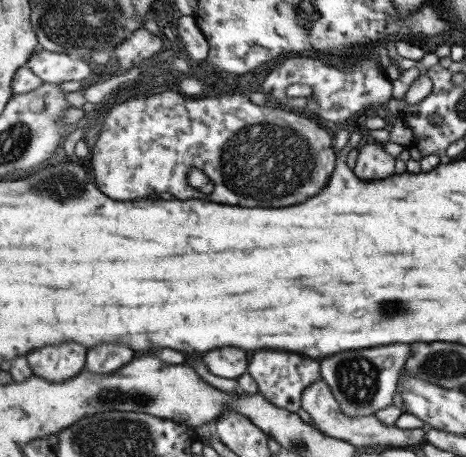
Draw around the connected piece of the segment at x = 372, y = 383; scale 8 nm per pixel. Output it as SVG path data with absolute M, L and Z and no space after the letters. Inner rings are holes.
M387 344L387 346L375 346L375 348L363 348L363 350L347 350L321 359L321 371L323 380L330 386L331 392L339 405L341 412L350 417L366 417L379 413L379 410L394 402L394 394L398 392L398 378L407 358L411 354L409 344Z

